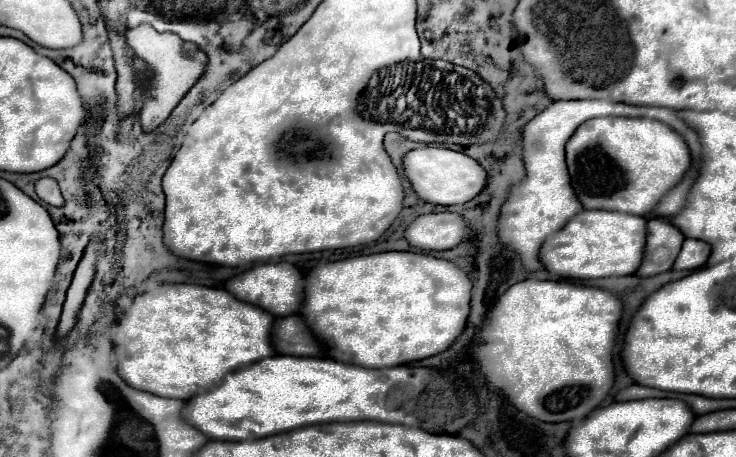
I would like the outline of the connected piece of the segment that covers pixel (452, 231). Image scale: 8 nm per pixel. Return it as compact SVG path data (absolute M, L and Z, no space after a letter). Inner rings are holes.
M452 212L424 214L408 224L404 238L410 246L420 250L450 250L466 236L464 218Z

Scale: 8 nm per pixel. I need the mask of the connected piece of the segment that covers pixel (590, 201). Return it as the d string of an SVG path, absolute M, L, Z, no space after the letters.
M594 118L584 122L566 144L570 184L586 210L616 210L646 216L678 184L690 166L684 138L670 126L646 118Z

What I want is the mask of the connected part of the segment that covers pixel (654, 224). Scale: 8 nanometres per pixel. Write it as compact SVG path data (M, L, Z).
M662 218L648 220L644 260L636 270L636 276L656 276L668 272L682 248L684 236L676 226Z

